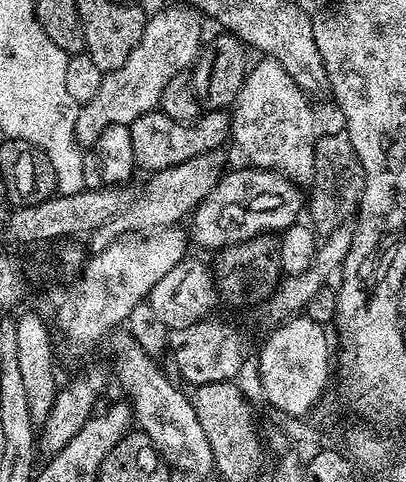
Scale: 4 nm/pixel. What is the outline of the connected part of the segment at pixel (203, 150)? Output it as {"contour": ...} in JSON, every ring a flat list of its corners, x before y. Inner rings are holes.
{"contour":[[161,110,148,111,129,124,131,146,138,168,145,173,171,169,188,159,216,152,231,135,231,115,228,110,205,111,196,123,180,123]]}

